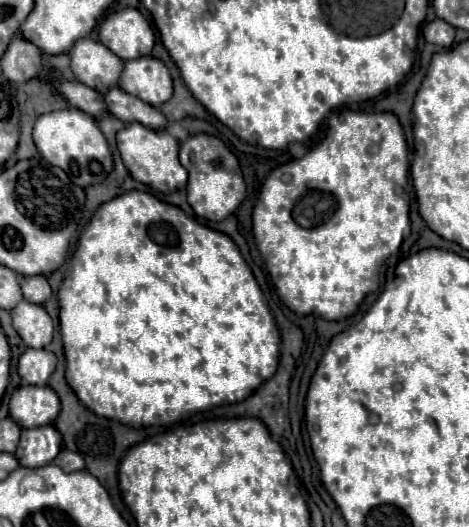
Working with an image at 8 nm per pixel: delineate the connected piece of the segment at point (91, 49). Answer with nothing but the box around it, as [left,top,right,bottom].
[70,37,124,93]

